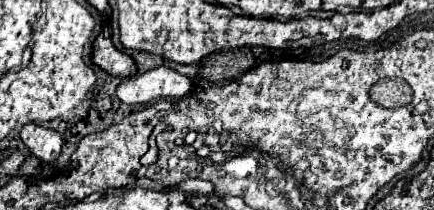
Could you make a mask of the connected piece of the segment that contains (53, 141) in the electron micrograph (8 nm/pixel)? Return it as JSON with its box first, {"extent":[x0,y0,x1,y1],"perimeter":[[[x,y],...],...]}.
{"extent":[21,122,63,162],"perimeter":[[[31,122],[31,124],[23,126],[21,140],[43,162],[55,162],[61,156],[63,138],[57,130],[43,128],[43,126],[37,126],[37,124]]]}

